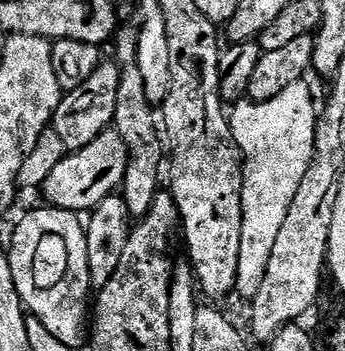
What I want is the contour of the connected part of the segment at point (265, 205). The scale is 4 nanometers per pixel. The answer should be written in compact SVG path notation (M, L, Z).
M306 79L293 82L293 86L281 90L277 98L260 104L244 98L229 112L231 133L245 161L241 262L238 263L235 292L243 295L247 302L254 300L257 290L261 290L269 254L273 254L273 242L277 242L285 214L289 214L289 206L315 157L317 104L315 108L307 83Z

